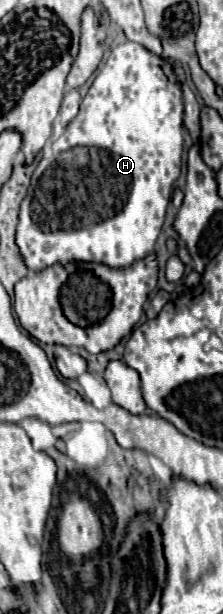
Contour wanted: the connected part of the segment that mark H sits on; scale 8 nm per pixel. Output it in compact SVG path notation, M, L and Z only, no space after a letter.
M136 42L118 44L110 52L104 66L98 70L98 76L94 78L88 94L84 96L76 118L66 126L64 134L52 142L52 156L42 158L36 166L36 170L32 172L30 190L20 206L18 228L16 228L16 246L20 248L20 256L24 258L24 264L28 266L30 272L40 272L46 266L64 264L64 262L96 262L96 264L104 264L104 266L112 266L112 268L124 268L124 266L130 266L132 262L146 258L148 254L152 254L154 242L156 242L156 238L162 230L162 224L164 224L166 208L168 208L168 202L172 196L172 184L180 176L180 160L182 160L182 150L184 150L182 116L184 116L182 90L180 90L180 84L176 82L172 66L168 64L168 74L166 74L166 62L160 56L148 52L144 46L140 46Z

